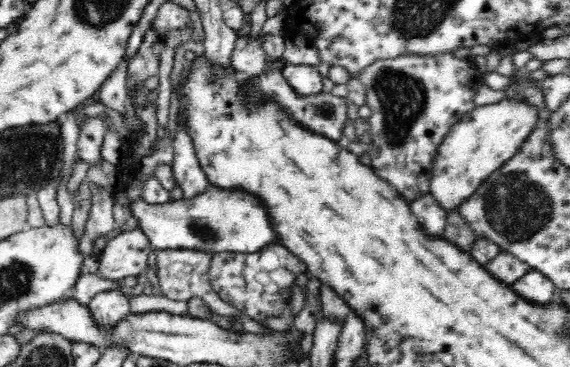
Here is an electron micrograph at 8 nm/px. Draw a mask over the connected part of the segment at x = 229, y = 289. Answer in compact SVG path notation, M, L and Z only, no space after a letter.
M271 241L258 251L214 253L209 278L219 297L261 323L265 318L285 314L286 300L291 298L290 286L301 273L307 273L307 266L300 258L281 242Z

